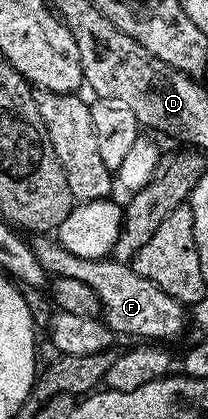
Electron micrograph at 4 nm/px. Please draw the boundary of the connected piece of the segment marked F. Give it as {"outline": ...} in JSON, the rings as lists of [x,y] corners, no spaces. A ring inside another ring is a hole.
{"outline":[[[36,237],[30,244],[37,260],[48,273],[56,277],[74,277],[98,293],[102,318],[117,336],[137,335],[140,341],[164,341],[160,339],[172,339],[175,335],[185,334],[185,304],[170,297],[170,293],[162,293],[154,281],[146,281],[146,277],[142,277],[128,263],[120,263],[111,257],[78,257],[52,237]]]}

